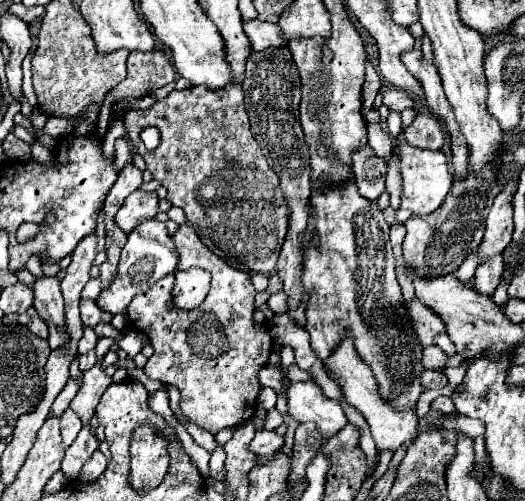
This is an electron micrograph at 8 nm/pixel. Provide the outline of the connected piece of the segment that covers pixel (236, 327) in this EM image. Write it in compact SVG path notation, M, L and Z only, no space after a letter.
M187 223L179 225L179 229L173 235L173 241L175 241L175 247L179 251L179 265L177 265L179 269L201 267L201 269L207 269L211 273L211 289L207 293L207 299L199 307L189 309L189 311L175 307L173 305L173 293L171 293L175 279L165 277L161 283L153 285L153 289L149 289L147 293L137 295L131 301L127 315L129 315L129 321L143 335L149 337L151 347L155 349L153 355L149 357L147 365L145 365L145 375L177 387L181 393L179 407L181 407L183 415L187 419L191 419L193 423L197 423L199 427L203 427L215 435L223 427L235 427L235 425L245 423L253 417L256 410L257 393L261 391L261 385L257 381L257 371L261 367L265 367L273 341L271 341L271 337L263 325L253 323L253 311L255 311L253 297L257 291L251 285L251 277L243 271L229 267L223 259L219 259L215 253L211 253L207 249L207 245L197 237L193 227Z

